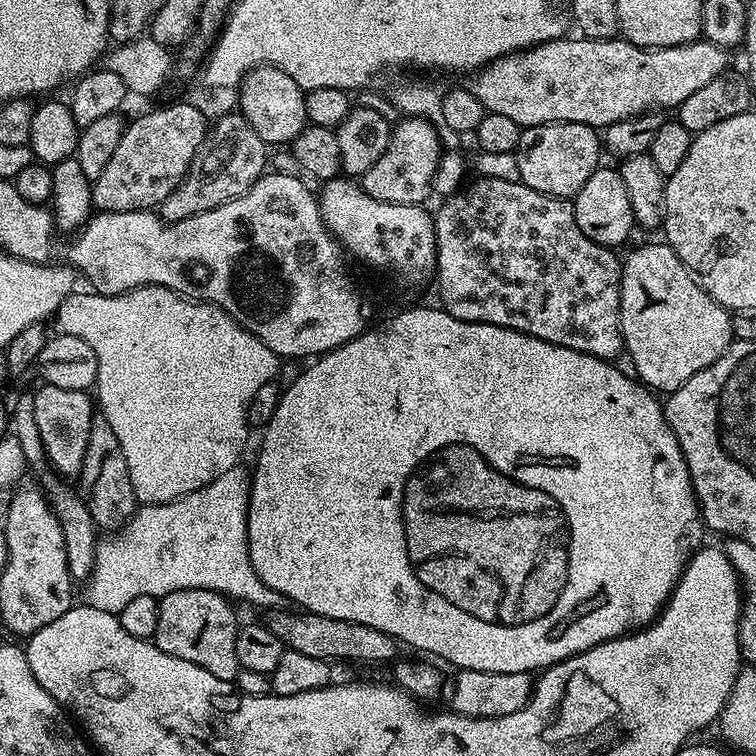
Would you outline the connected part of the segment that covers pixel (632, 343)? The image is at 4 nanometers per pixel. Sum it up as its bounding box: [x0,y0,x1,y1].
[620,242,733,394]

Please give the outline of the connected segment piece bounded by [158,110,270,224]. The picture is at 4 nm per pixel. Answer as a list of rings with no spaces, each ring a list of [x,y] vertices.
[[[232,110],[217,124],[209,127],[196,156],[190,162],[188,173],[182,182],[164,199],[158,209],[160,219],[170,224],[182,222],[182,218],[197,216],[214,210],[234,198],[244,196],[265,175],[270,164],[270,148],[258,138],[254,126],[246,122],[239,111]]]

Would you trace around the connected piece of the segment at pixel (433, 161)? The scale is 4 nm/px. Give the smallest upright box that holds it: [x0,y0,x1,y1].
[358,116,442,206]

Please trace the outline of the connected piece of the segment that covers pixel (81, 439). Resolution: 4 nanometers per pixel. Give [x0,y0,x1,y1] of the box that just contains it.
[34,384,94,477]

